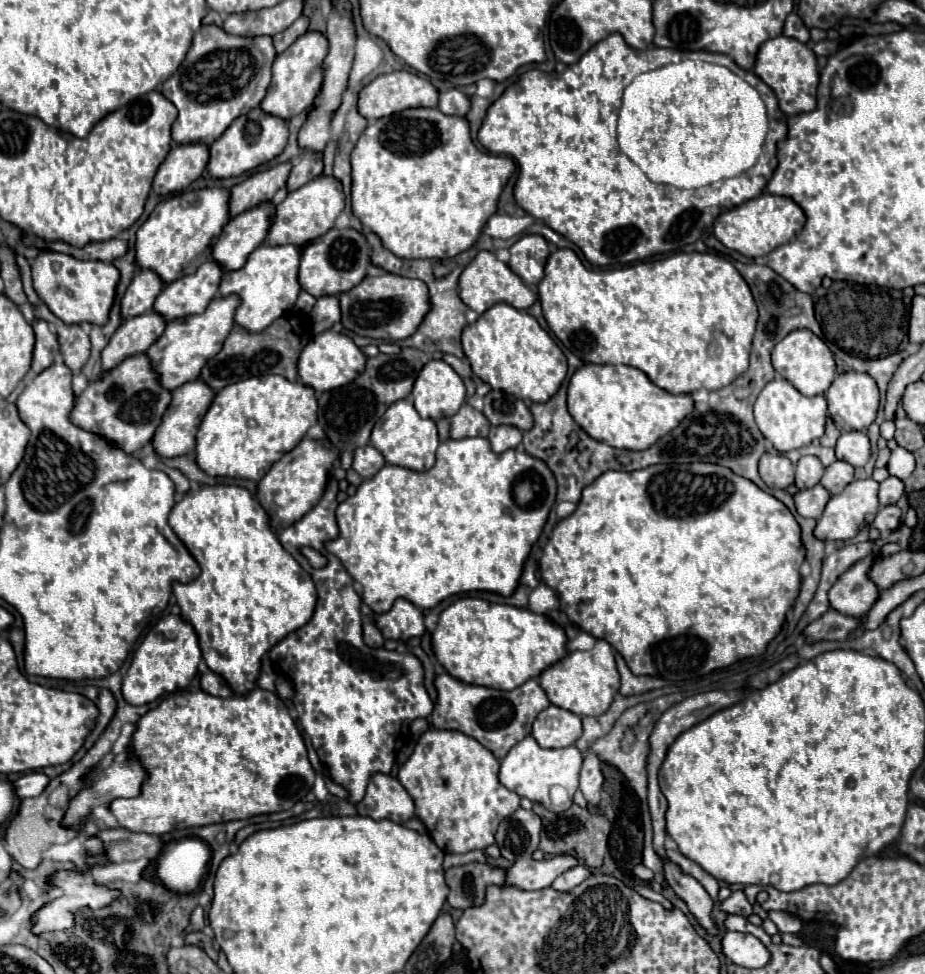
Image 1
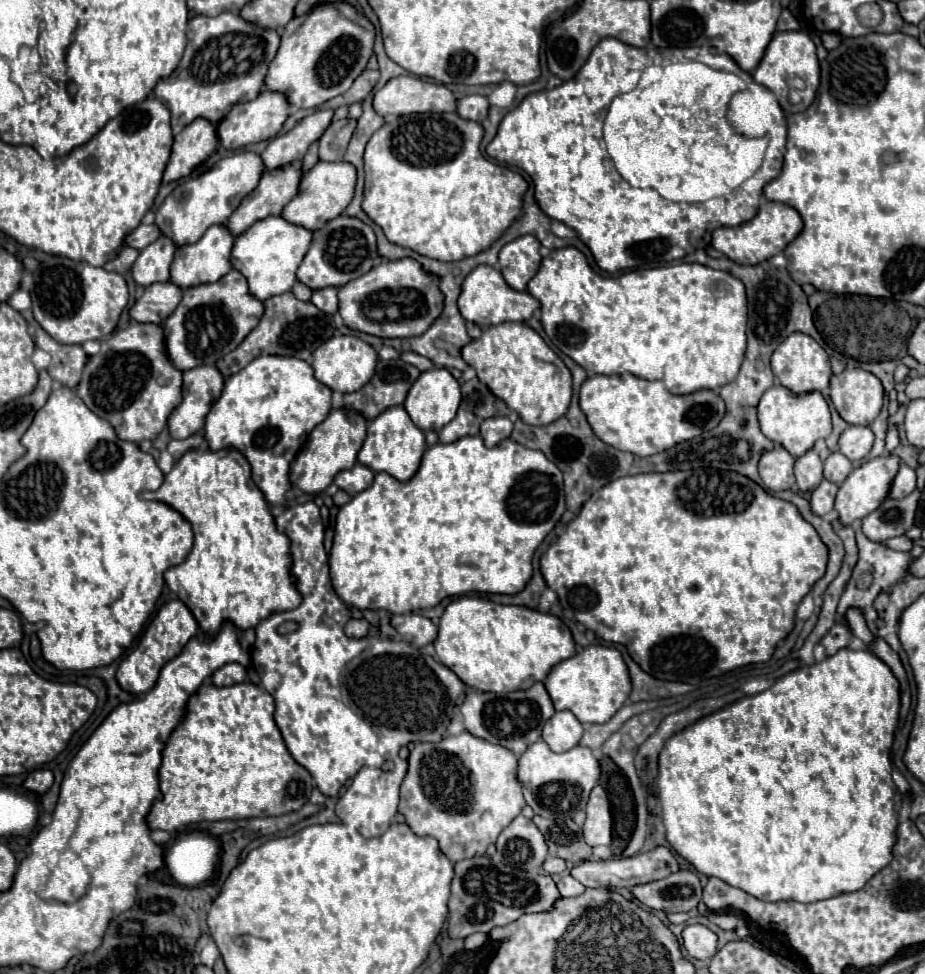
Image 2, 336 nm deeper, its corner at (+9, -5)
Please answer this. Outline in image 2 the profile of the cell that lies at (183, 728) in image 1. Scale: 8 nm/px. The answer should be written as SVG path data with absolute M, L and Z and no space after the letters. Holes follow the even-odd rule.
M248 681L230 687L204 683L194 695L190 695L184 719L166 741L160 765L160 791L162 799L152 803L152 809L146 815L146 825L152 831L162 829L172 833L178 827L198 821L236 821L296 811L310 797L312 775L288 753L274 723L274 699L268 691Z

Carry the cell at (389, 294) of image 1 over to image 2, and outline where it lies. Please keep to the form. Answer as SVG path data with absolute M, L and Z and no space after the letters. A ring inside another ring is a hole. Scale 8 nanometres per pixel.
M398 259L398 261L386 261L382 265L376 265L366 275L362 275L362 277L346 283L344 287L340 287L338 289L338 299L340 299L340 311L338 313L344 319L344 325L354 329L354 331L362 331L362 333L376 335L376 337L414 337L414 335L422 335L444 309L442 291L438 289L438 285L432 283L430 275L426 271L422 271L420 263L414 261L414 259Z

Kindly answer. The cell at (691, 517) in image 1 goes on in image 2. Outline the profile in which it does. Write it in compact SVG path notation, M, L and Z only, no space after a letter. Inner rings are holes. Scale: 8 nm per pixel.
M698 469L698 471L670 471L670 473L640 473L632 477L620 477L600 487L582 505L580 513L568 523L566 531L548 551L540 557L540 569L546 585L556 591L560 605L572 611L574 617L600 639L608 643L620 643L626 647L630 657L640 665L642 671L662 681L700 683L704 679L722 675L736 667L750 663L764 663L772 657L774 647L794 627L794 611L810 587L824 575L828 561L828 549L820 541L818 533L806 523L798 509L782 499L768 495L760 485L734 471Z

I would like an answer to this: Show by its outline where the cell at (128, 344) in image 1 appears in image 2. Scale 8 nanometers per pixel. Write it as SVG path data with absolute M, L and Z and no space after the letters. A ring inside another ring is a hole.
M154 283L146 287L144 295L136 299L130 307L130 319L138 323L154 323L162 325L166 317L174 311L174 307L182 299L182 289L174 283Z

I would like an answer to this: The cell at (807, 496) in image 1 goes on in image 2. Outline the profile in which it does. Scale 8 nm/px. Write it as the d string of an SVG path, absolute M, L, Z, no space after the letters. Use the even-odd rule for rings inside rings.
M822 481L814 491L812 491L812 497L810 497L810 509L814 515L826 515L832 507L834 507L834 497L836 497L836 491L838 491L838 485L832 483L832 481Z

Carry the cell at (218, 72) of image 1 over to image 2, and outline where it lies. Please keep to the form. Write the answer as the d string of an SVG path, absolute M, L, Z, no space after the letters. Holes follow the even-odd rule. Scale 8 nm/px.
M236 13L216 17L196 15L188 21L188 45L180 65L172 75L158 81L154 95L166 103L172 113L172 127L184 129L194 119L206 119L218 125L234 103L256 99L264 85L264 75L280 45L278 31L260 29L246 23Z

